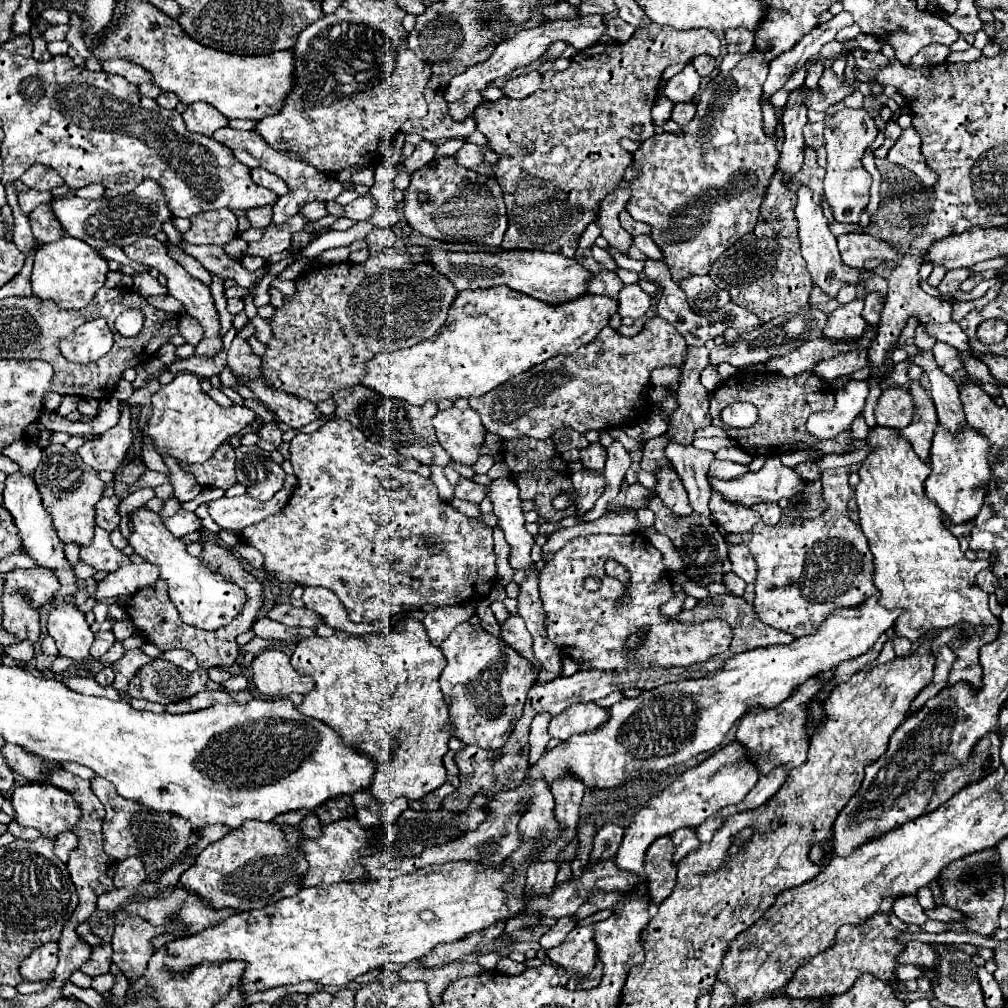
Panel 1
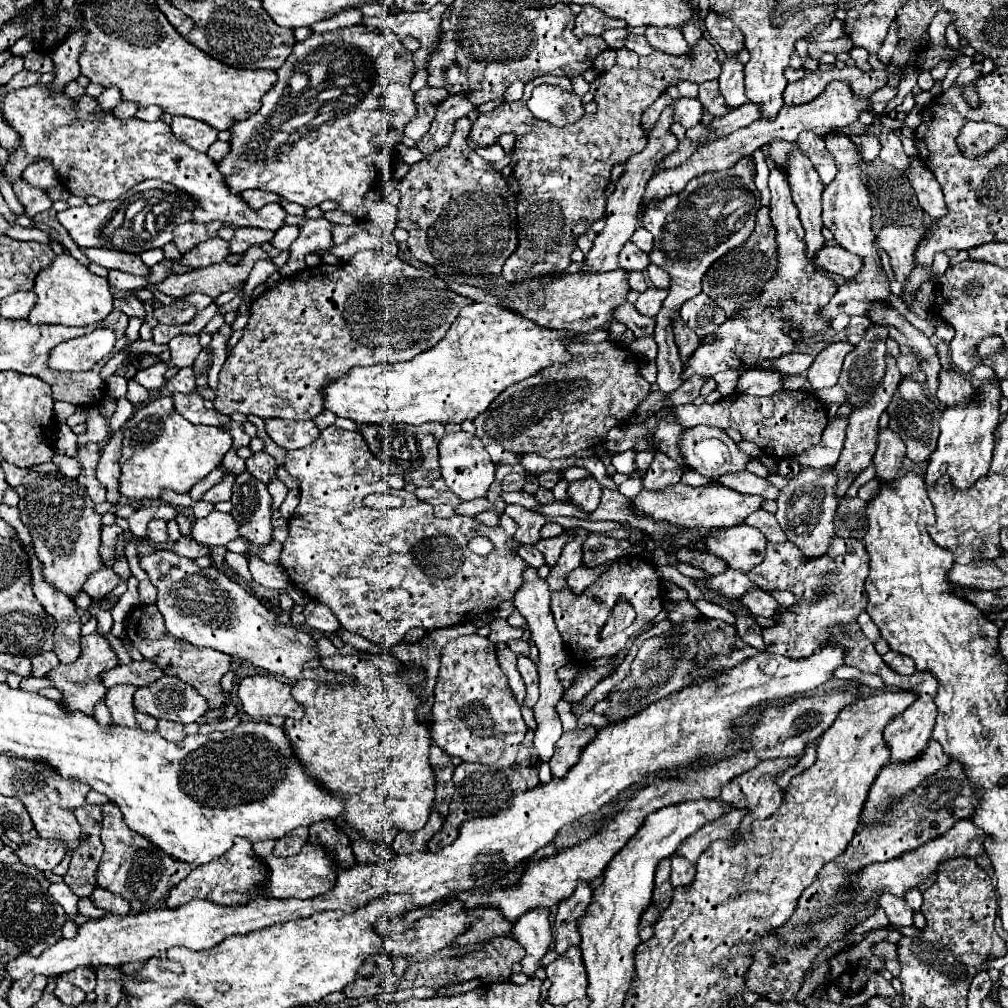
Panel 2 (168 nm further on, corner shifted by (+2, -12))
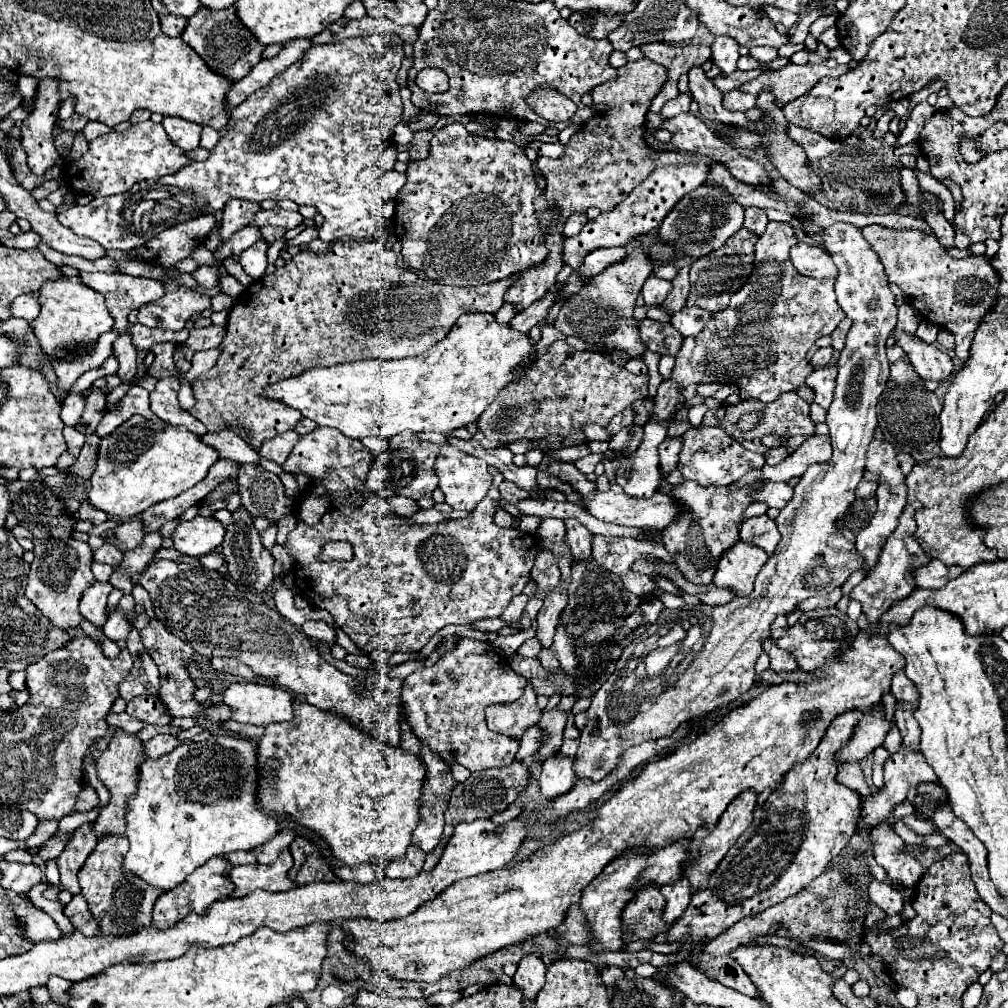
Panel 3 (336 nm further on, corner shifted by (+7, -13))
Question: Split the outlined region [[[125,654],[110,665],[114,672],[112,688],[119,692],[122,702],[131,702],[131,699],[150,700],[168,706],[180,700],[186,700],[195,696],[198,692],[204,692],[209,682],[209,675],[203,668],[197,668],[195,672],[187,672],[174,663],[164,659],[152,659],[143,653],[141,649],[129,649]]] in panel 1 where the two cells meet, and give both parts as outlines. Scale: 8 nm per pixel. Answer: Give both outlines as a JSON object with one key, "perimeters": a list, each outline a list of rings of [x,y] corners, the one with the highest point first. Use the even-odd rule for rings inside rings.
{"perimeters":[[[[129,649],[124,653],[120,660],[110,665],[114,672],[112,688],[119,692],[122,702],[130,703],[132,697],[128,694],[128,685],[139,669],[149,664],[152,658],[149,658],[141,649]]],[[[152,659],[131,679],[128,694],[132,699],[150,700],[168,706],[204,692],[209,675],[203,668],[187,672],[164,659]]]]}

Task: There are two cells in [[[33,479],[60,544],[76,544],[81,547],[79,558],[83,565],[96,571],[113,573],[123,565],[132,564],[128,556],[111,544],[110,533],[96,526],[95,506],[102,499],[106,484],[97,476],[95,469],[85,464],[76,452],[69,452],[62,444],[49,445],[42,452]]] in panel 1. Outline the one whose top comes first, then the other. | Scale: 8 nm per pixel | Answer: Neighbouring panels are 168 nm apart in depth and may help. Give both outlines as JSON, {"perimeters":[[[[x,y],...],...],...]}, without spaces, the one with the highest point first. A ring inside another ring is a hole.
{"perimeters":[[[[53,444],[42,452],[33,479],[60,544],[76,544],[79,547],[91,545],[96,528],[95,506],[102,499],[106,488],[95,469],[85,464],[76,452],[69,452],[62,444]]],[[[96,526],[91,545],[81,547],[80,562],[96,571],[113,573],[123,565],[132,564],[130,558],[111,544],[110,533]]]]}

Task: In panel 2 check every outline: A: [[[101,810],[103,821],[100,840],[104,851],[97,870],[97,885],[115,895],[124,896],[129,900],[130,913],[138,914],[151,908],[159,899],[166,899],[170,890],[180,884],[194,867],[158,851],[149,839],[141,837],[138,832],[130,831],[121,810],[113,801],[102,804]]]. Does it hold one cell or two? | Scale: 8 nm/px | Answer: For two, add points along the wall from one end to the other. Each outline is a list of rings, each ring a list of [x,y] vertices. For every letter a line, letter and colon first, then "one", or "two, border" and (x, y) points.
A: one

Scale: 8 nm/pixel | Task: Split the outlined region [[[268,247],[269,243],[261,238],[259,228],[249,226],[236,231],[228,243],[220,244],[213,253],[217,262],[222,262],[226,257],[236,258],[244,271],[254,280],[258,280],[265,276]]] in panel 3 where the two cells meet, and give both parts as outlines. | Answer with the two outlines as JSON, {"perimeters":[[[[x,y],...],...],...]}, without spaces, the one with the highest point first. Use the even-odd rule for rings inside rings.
{"perimeters":[[[[255,226],[244,227],[240,231],[236,231],[232,238],[228,240],[225,245],[219,245],[213,252],[216,256],[217,262],[222,262],[226,257],[237,258],[244,249],[248,249],[254,243],[260,241],[259,228]]],[[[261,238],[260,241],[254,243],[254,245],[251,245],[248,249],[244,249],[240,255],[237,255],[236,259],[239,260],[244,271],[254,280],[258,280],[265,276],[265,257],[268,247],[269,243],[266,243],[266,241]]]]}

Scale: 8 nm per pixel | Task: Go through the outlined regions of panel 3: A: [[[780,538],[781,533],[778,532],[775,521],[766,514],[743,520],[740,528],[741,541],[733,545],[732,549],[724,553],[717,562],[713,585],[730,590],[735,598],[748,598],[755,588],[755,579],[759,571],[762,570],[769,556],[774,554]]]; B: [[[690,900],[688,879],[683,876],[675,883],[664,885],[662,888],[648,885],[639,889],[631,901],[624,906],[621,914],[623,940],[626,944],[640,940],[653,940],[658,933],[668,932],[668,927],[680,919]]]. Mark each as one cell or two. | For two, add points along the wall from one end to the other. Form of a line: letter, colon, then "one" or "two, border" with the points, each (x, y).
A: two, border (741, 540), (756, 544), (768, 556)
B: two, border (659, 888), (659, 892), (665, 901), (661, 912), (661, 919), (668, 926)

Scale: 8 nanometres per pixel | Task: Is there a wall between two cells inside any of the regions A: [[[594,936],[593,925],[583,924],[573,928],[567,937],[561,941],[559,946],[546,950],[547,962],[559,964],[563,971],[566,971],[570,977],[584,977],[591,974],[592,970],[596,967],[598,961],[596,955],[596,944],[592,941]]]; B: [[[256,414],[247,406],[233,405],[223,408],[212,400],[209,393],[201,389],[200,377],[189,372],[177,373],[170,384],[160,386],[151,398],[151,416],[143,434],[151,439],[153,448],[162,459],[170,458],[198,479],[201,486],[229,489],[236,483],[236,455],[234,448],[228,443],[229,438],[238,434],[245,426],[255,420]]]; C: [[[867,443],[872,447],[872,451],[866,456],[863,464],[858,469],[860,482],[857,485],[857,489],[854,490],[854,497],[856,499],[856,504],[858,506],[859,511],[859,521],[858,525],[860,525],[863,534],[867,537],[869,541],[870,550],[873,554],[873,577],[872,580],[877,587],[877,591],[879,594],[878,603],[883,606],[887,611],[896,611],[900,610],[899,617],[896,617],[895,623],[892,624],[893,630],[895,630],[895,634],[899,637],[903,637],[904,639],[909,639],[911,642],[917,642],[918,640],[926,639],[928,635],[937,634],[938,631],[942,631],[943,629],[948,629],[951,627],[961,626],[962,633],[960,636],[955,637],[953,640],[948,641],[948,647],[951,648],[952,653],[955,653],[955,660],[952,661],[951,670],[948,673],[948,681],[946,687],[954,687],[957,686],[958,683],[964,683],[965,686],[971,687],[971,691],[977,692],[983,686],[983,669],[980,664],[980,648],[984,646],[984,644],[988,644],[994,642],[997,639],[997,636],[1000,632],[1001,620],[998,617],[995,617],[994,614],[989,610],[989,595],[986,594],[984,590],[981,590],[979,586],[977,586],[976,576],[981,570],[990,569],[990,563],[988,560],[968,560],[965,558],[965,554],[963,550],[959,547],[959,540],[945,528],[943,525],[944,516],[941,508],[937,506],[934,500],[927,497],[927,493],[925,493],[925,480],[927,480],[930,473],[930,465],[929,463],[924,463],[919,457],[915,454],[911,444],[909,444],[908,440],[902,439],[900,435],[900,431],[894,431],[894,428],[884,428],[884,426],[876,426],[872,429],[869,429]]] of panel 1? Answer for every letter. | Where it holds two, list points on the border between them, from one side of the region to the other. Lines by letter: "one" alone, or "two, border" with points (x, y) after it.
A: one
B: two, border (227, 443), (223, 442), (203, 463), (183, 462), (179, 464)
C: one

